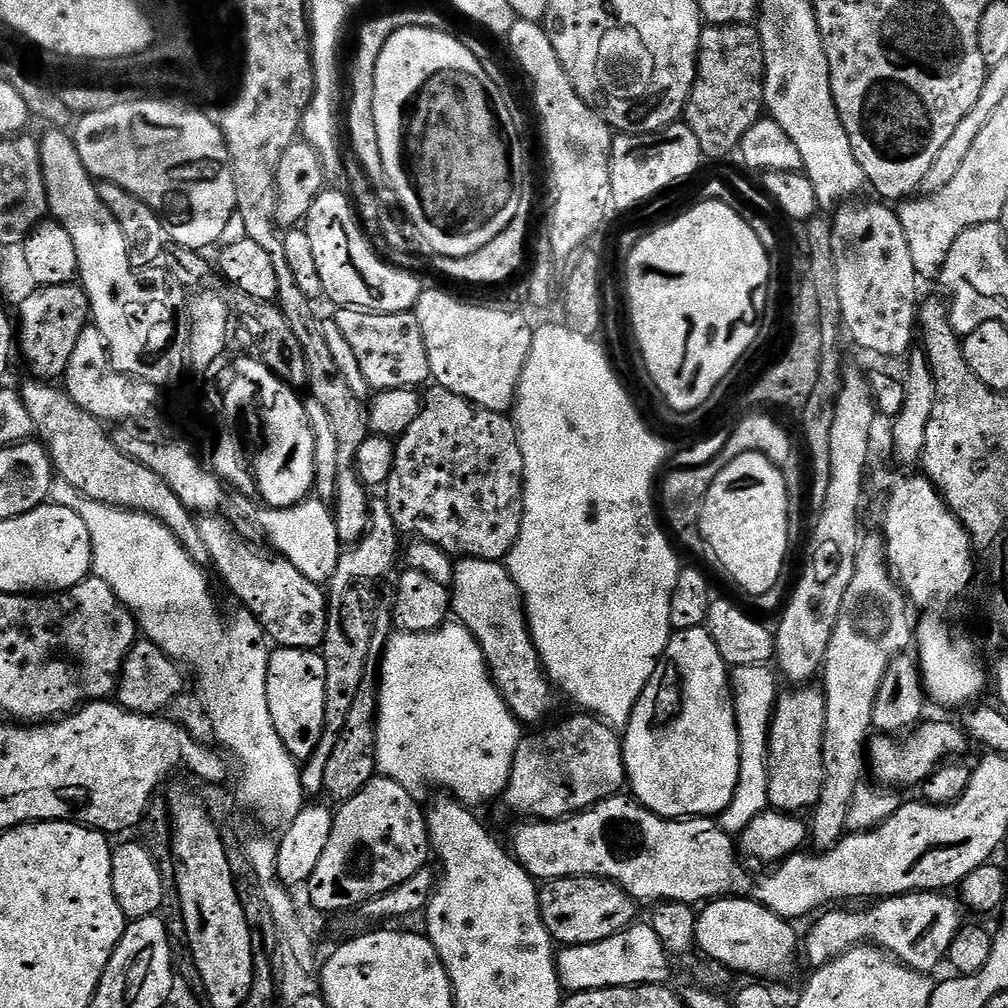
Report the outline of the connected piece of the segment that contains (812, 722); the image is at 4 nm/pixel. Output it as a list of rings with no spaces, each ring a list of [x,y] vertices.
[[[796,686],[779,697],[774,705],[768,730],[768,802],[775,811],[785,814],[804,814],[816,807],[822,794],[824,763],[822,742],[826,734],[826,698],[816,686]]]

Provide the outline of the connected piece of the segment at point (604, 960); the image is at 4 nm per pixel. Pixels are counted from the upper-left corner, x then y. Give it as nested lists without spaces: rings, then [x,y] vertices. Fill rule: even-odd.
[[[634,922],[626,930],[614,934],[610,938],[602,938],[602,942],[589,944],[570,944],[561,947],[556,952],[556,972],[560,976],[560,987],[565,993],[589,992],[603,988],[637,988],[639,984],[658,984],[661,986],[669,983],[672,976],[673,957],[666,950],[662,938],[654,934],[651,923]]]

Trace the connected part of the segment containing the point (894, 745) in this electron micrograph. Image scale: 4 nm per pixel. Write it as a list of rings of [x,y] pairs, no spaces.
[[[925,719],[907,734],[897,738],[892,734],[876,734],[866,745],[866,764],[877,785],[893,790],[905,790],[923,785],[924,781],[949,758],[960,758],[968,748],[970,737],[959,723]]]

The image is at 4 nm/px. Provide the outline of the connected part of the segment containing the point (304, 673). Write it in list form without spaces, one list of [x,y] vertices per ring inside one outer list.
[[[281,648],[275,649],[276,653],[272,657],[267,657],[266,671],[263,673],[266,678],[266,702],[270,706],[270,718],[274,722],[274,730],[278,730],[278,738],[282,738],[282,746],[286,746],[286,750],[297,760],[303,762],[310,758],[310,754],[314,754],[314,750],[318,750],[318,742],[322,739],[322,730],[324,729],[324,719],[326,718],[326,662],[323,655],[316,650],[298,650],[297,648]]]

